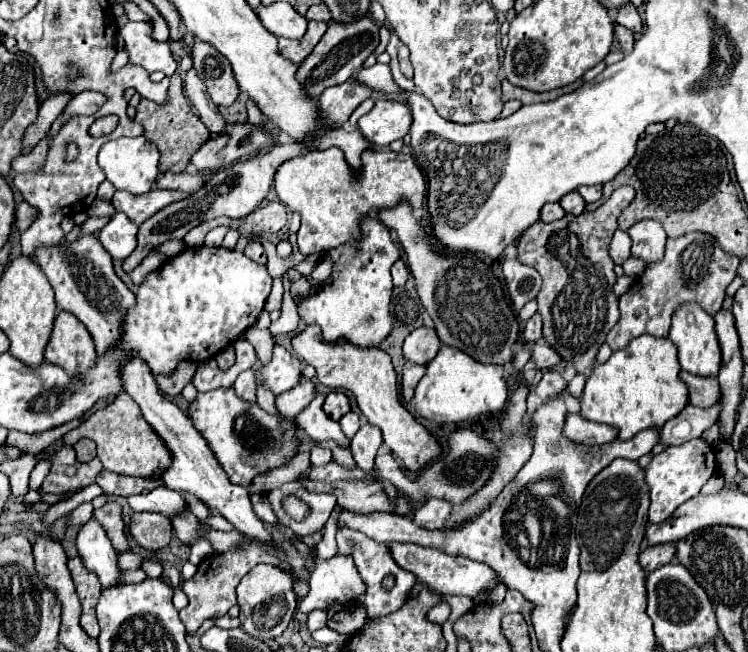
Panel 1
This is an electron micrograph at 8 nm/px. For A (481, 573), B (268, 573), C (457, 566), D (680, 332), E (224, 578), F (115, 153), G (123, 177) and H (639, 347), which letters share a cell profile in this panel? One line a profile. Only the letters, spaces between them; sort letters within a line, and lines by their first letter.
A C
B
D
E
F G
H

